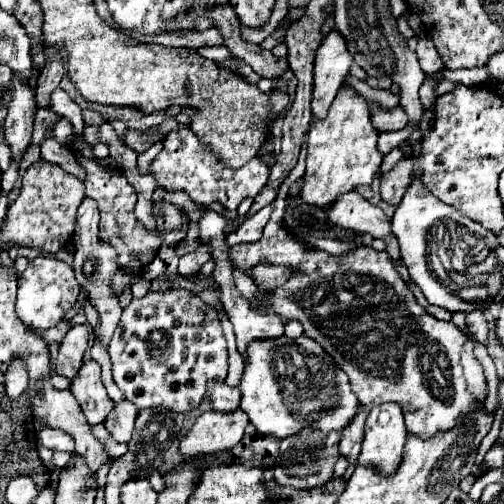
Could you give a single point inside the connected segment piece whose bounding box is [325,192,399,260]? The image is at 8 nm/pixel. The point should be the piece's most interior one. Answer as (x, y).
(351, 210)

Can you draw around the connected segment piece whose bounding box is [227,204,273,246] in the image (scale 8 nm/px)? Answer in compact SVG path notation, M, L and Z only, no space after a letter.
M273 204L261 208L257 214L249 216L235 232L231 232L227 236L227 244L233 246L233 244L239 244L239 242L257 242L261 238L261 232L263 232L271 214L273 214Z

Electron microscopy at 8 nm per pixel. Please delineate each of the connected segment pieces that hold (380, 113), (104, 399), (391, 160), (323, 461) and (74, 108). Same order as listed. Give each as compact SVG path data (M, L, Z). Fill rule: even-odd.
M375 102L369 104L371 110L373 110L373 126L379 130L379 132L393 132L393 130L401 130L407 126L407 116L405 112L401 110L401 106L393 108L393 110L381 110Z
M89 360L81 366L69 390L81 404L81 410L89 424L105 422L109 410L113 408L113 400L107 396L107 390L101 382L101 366L95 360Z
M399 148L391 150L387 156L383 156L383 162L381 162L381 174L387 174L389 170L393 170L393 166L397 166L401 160L403 160L403 152Z
M305 426L305 430L301 430L295 436L283 438L281 440L281 454L275 462L275 480L279 484L297 486L301 490L327 484L333 476L333 468L339 458L339 440L341 438L337 432L323 436L317 428L311 428L311 426Z
M57 88L55 92L53 92L53 96L51 96L51 110L55 110L57 114L61 114L61 116L65 116L67 120L71 120L71 124L73 124L73 128L75 128L75 138L69 142L69 146L77 152L79 148L77 148L77 140L79 140L79 136L81 136L81 132L83 132L83 118L81 118L81 108L67 96L67 92L65 90L61 90L61 88Z

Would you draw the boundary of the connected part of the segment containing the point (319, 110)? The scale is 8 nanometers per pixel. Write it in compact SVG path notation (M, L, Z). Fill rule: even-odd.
M331 30L317 48L317 58L313 62L315 82L311 108L315 118L323 118L327 114L327 108L349 74L351 64L353 58L349 58L349 50L345 50L345 40L337 34L337 30Z

